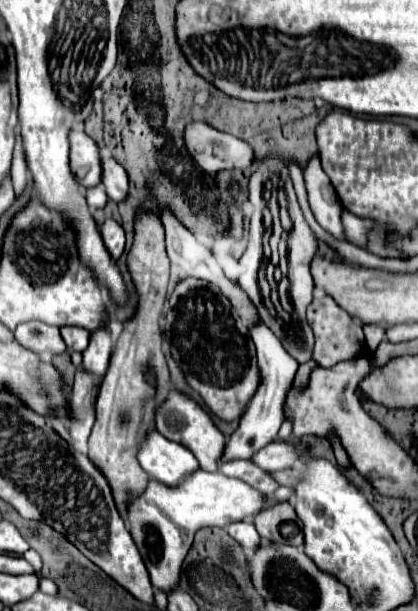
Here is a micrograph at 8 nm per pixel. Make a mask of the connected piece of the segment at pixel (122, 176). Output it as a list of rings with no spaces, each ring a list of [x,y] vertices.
[[[102,156],[102,184],[110,200],[120,202],[128,194],[128,174],[126,170],[110,156]]]

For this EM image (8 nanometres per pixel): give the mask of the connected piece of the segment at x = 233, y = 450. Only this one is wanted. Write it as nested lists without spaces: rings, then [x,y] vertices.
[[[258,318],[254,324],[256,326],[250,328],[250,336],[258,350],[258,366],[260,366],[262,380],[260,380],[258,392],[254,394],[248,410],[244,412],[244,416],[240,420],[240,426],[226,442],[222,462],[234,460],[234,458],[252,458],[260,448],[264,448],[266,444],[270,444],[276,438],[276,434],[284,422],[284,408],[282,408],[284,398],[286,398],[286,392],[290,390],[294,374],[298,370],[298,362],[284,350],[280,338],[276,338],[276,334],[272,330],[268,330],[268,326],[264,326],[262,318]]]

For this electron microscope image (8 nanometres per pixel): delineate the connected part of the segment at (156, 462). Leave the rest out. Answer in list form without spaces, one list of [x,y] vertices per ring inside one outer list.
[[[156,430],[144,438],[138,452],[138,462],[150,478],[164,486],[178,486],[180,480],[200,468],[188,448],[166,440]]]

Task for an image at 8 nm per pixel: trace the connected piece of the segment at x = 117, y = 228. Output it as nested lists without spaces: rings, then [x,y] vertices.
[[[106,220],[100,228],[100,234],[102,234],[102,240],[104,240],[104,246],[106,250],[110,252],[110,256],[114,260],[118,260],[124,252],[124,230],[122,226],[116,222],[116,220]]]

